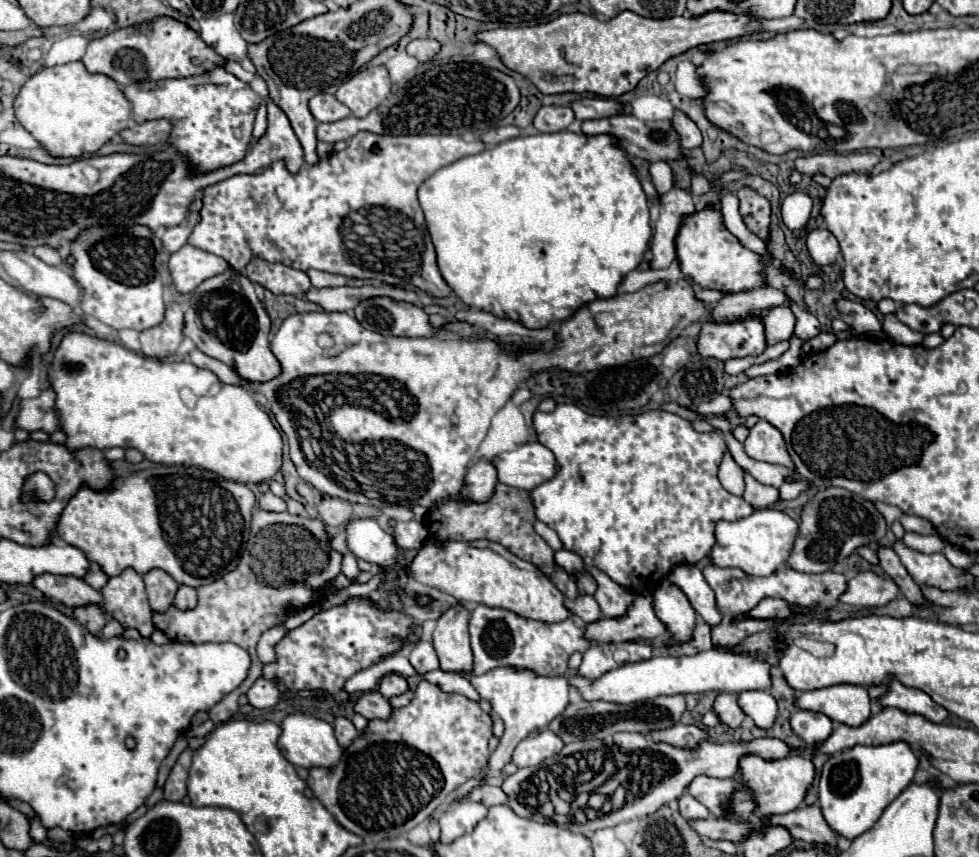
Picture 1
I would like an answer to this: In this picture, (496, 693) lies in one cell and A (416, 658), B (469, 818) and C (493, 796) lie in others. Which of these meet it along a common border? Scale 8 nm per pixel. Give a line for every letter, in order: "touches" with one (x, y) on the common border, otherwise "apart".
A: apart
B: touches (459, 801)
C: touches (473, 789)

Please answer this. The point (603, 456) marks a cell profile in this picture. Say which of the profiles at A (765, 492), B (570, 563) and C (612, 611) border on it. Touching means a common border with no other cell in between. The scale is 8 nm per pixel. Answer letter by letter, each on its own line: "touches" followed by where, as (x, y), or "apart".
A: touches (748, 502)
B: touches (576, 555)
C: touches (610, 577)

